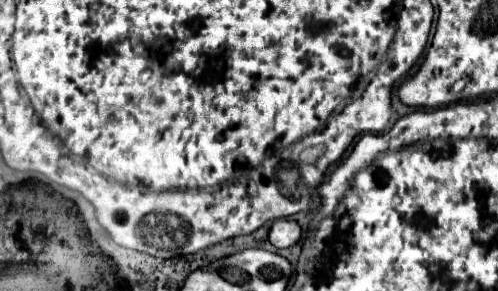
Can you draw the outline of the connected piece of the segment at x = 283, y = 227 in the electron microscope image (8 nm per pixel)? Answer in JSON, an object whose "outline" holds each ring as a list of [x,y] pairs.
{"outline":[[[278,219],[270,225],[270,233],[268,233],[268,241],[278,247],[292,247],[294,243],[298,243],[300,239],[300,227],[296,221],[288,221],[288,219]]]}

